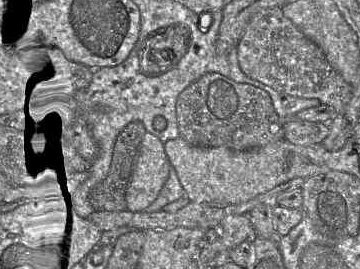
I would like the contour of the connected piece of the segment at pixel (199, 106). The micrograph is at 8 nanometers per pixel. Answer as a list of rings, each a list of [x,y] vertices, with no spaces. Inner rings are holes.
[[[210,72],[185,88],[176,102],[176,117],[180,137],[194,146],[227,147],[236,151],[247,151],[263,147],[284,138],[282,125],[272,104],[270,95],[259,87],[237,83],[222,74]]]

